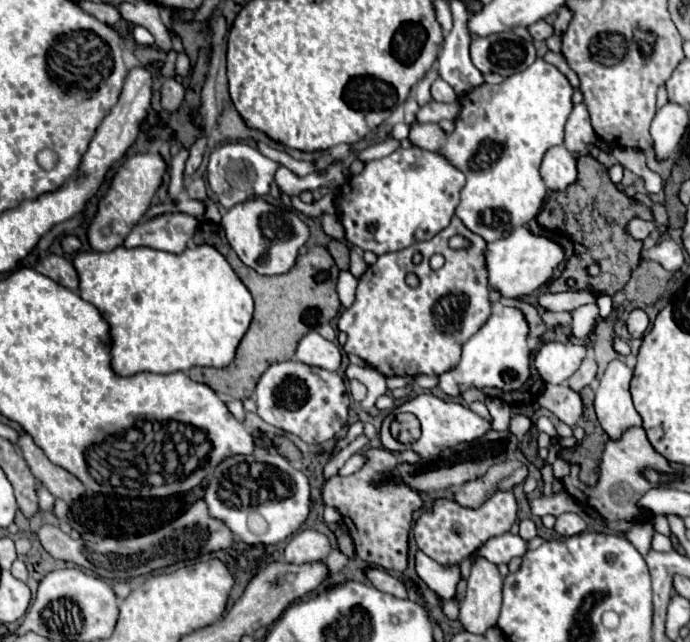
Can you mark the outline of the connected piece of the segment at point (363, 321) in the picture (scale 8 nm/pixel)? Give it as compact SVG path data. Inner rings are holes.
M452 217L450 225L432 239L380 255L360 277L354 305L344 309L338 319L338 329L348 337L344 351L358 355L384 377L442 375L442 371L458 365L462 345L488 321L492 309L486 271L482 271L482 247L486 247L486 241L462 227L458 217ZM454 235L468 239L470 247L450 249L448 239ZM414 251L422 253L420 265L412 263ZM434 253L446 259L444 267L438 271L432 271L428 265ZM410 271L420 277L416 289L408 287L404 281Z

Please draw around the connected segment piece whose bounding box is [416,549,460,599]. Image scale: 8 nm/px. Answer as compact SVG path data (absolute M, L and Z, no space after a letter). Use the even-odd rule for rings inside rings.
M420 549L416 551L416 573L418 577L440 597L452 599L456 581L460 579L460 571L456 567L442 567L428 555L424 555Z

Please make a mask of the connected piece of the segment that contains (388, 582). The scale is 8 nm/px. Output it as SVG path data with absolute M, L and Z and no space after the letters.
M368 567L368 569L366 569L366 577L368 577L368 581L370 581L378 591L384 591L384 593L396 595L396 597L400 597L400 599L406 599L406 597L408 597L406 587L404 587L396 577L388 575L384 569Z

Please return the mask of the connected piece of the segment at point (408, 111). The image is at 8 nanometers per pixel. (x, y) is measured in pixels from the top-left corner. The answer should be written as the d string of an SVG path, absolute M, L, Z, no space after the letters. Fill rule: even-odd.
M408 97L406 103L404 103L404 121L406 123L412 123L414 117L416 117L416 113L418 113L418 109L420 109L420 105L416 103L416 99L414 97Z

